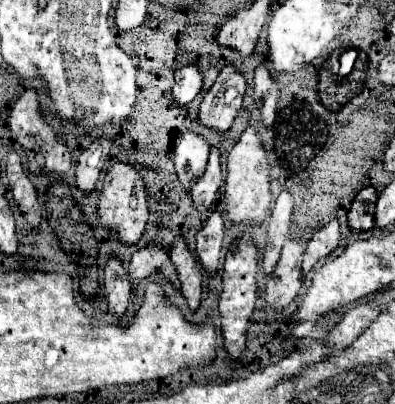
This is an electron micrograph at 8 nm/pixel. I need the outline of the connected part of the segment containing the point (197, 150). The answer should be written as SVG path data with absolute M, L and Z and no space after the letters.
M184 132L174 150L174 168L184 188L192 188L196 180L204 174L208 164L210 144L192 132Z

